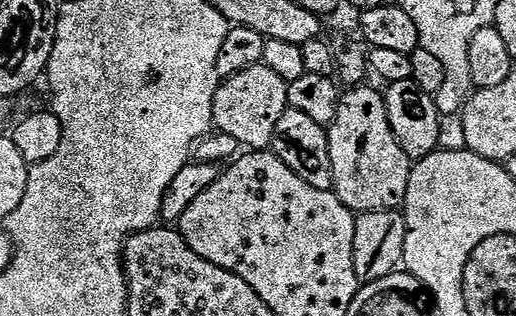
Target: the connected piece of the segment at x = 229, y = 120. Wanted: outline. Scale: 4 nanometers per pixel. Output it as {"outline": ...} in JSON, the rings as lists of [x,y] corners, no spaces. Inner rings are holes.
{"outline":[[[264,63],[226,78],[213,99],[214,128],[225,135],[233,135],[240,147],[251,151],[266,150],[273,139],[273,131],[277,131],[277,122],[289,108],[287,86],[285,79]]]}

